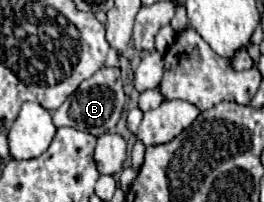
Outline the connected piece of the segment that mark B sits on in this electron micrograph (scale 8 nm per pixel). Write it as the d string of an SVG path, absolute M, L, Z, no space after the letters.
M102 67L100 71L96 71L90 79L86 79L72 95L70 99L66 99L54 113L54 125L56 127L76 127L82 131L90 131L92 135L100 137L102 133L114 129L114 125L118 123L122 109L124 109L126 97L124 97L124 89L122 89L122 79L120 79L120 69L106 69Z

